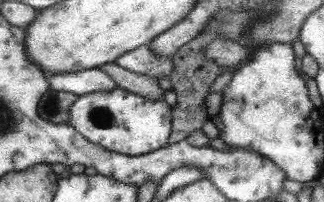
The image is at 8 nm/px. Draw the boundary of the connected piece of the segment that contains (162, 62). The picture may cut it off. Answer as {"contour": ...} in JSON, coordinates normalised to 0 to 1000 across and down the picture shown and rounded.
{"contour":[[[457,218],[370,272],[352,307],[417,361],[454,366],[485,401],[497,376],[525,391],[534,342],[531,282],[481,272]]]}

